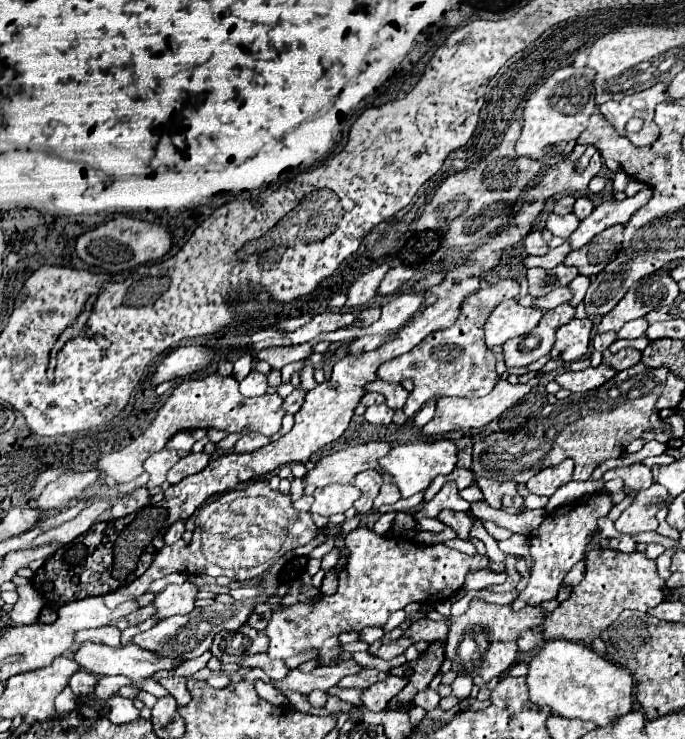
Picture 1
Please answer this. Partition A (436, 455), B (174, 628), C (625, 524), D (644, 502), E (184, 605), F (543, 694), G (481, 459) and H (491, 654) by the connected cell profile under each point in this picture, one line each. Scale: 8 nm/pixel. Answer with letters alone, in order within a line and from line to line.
A
B
C D
E
F
G
H

